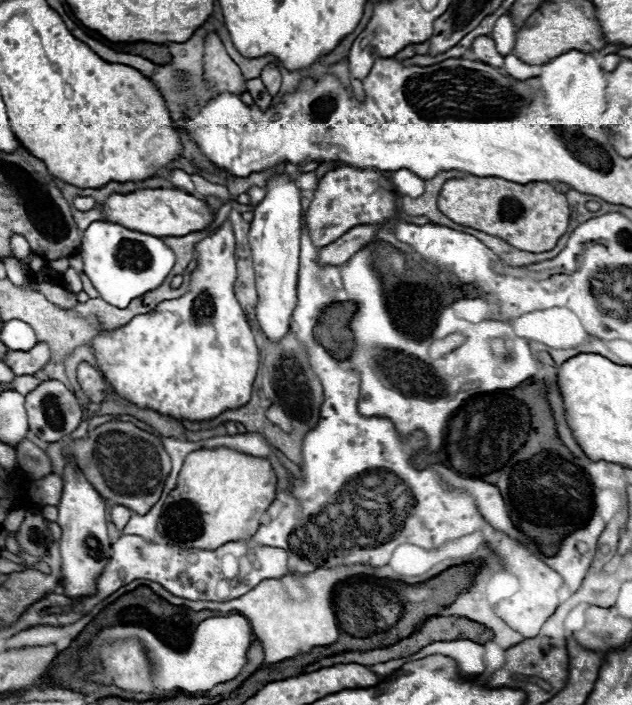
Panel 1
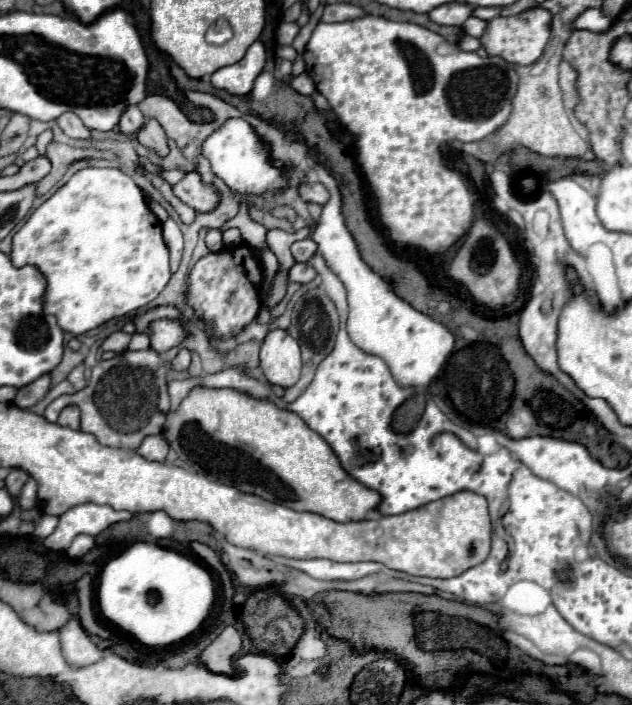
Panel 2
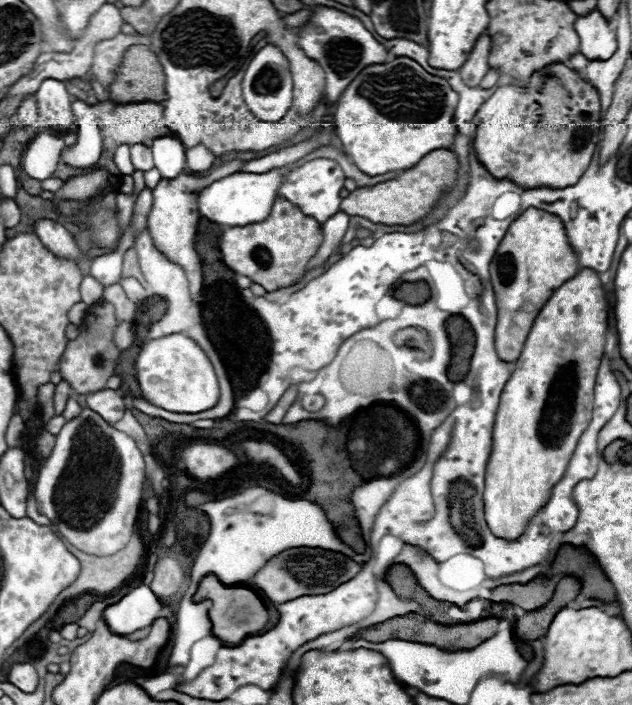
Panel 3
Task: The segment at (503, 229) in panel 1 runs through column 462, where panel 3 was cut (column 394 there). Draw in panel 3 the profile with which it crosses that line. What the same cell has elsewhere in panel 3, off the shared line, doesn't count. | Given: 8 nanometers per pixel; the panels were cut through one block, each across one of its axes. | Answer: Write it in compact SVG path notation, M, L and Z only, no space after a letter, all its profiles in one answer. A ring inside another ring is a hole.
M434 150L424 156L414 168L404 170L394 180L374 184L370 188L356 188L342 200L342 212L348 216L362 216L374 224L412 226L426 218L438 204L442 194L450 192L458 180L458 158L452 150Z

